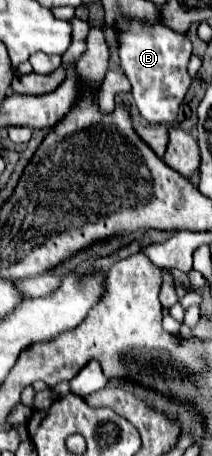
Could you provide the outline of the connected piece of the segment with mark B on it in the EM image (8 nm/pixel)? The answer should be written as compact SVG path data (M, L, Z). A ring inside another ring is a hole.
M118 20L118 28L120 64L132 84L132 96L140 114L148 122L174 122L178 108L192 82L190 74L186 72L186 64L192 54L190 40L164 24L154 24L152 28L138 22L128 24L124 20Z

